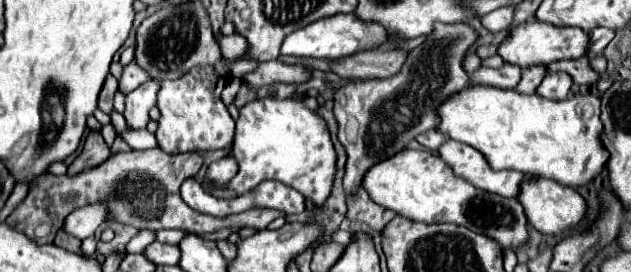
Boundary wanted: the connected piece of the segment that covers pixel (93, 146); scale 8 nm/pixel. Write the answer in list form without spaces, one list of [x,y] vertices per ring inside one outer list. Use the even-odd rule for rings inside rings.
[[[89,132],[89,138],[85,140],[83,152],[75,158],[75,162],[69,166],[69,176],[77,176],[83,170],[101,166],[109,158],[109,148],[99,132]]]

